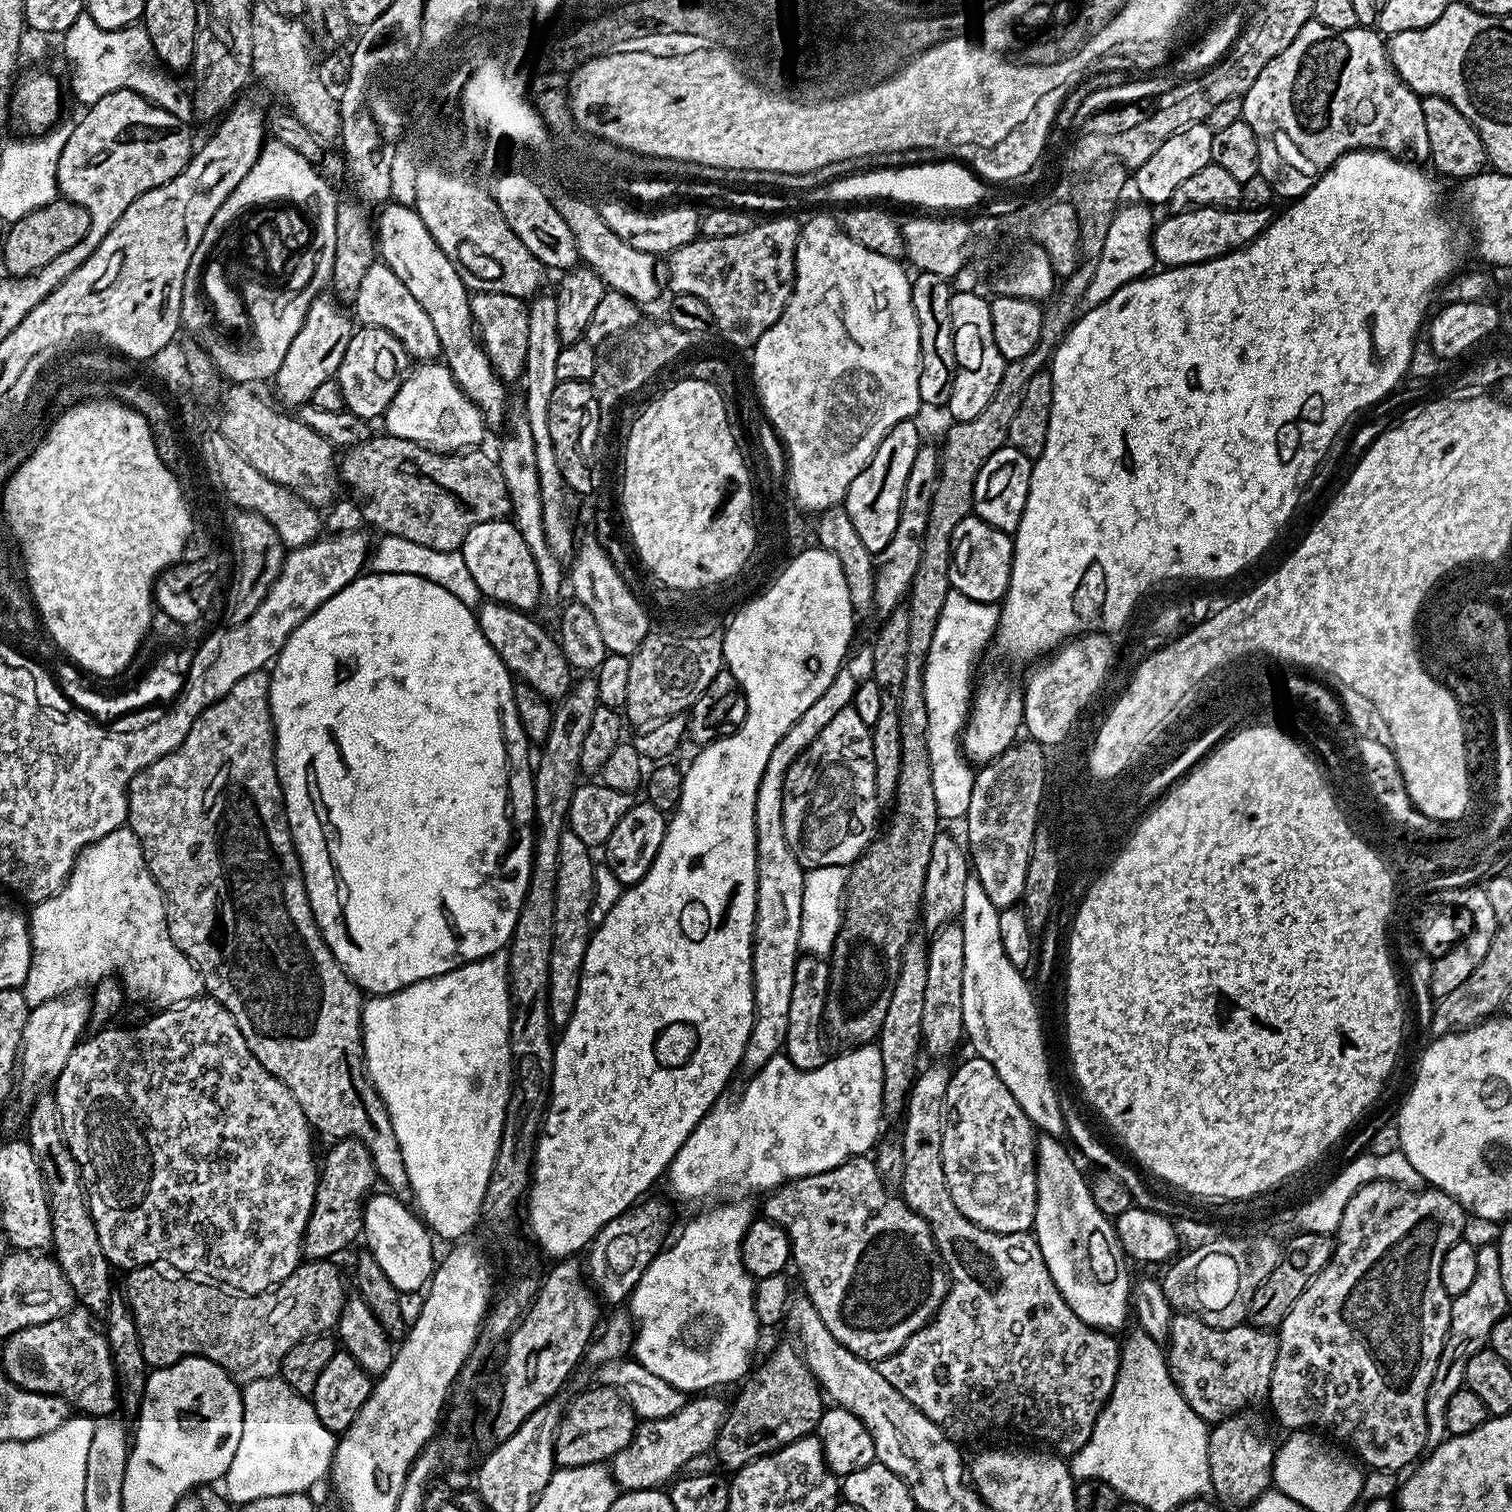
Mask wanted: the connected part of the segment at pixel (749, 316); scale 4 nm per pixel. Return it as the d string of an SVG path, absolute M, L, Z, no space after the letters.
M776 214L753 223L750 230L742 234L734 234L730 238L706 236L691 240L686 246L674 250L667 257L668 284L673 293L681 296L697 296L710 306L710 314L714 314L719 335L724 335L732 344L744 350L751 349L753 344L778 322L782 310L792 293L796 277L796 251L800 237L801 221L792 216Z

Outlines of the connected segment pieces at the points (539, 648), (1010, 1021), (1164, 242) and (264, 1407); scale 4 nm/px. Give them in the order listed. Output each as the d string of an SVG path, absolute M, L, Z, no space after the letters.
M485 599L476 612L476 621L480 624L486 642L494 646L494 650L500 655L502 662L517 681L528 683L538 694L549 701L559 701L574 683L574 670L566 662L556 638L549 631L547 633L538 621L531 620L528 616L531 615L527 611L512 608L509 604L500 604L496 600Z
M975 874L966 878L966 898L958 917L964 943L964 965L962 966L962 1022L964 1036L972 1043L972 1052L981 1056L1002 1078L1006 1090L1014 1094L1014 1102L1022 1106L1026 1118L1043 1135L1063 1137L1066 1132L1066 1113L1060 1109L1060 1096L1052 1085L1052 1072L1048 1069L1048 1052L1044 1049L1044 1028L1040 1025L1040 1012L1036 1009L1036 1000L1024 981L1025 973L1006 958L1006 950L1002 950L1002 934L998 934L998 918L1000 909L990 902L986 890L982 890L982 882Z
M1271 207L1245 208L1191 208L1185 212L1172 212L1152 230L1152 249L1157 261L1169 268L1181 268L1187 264L1201 264L1224 256L1234 248L1245 248L1272 223Z
M276 1376L258 1378L243 1385L244 1413L242 1414L242 1438L238 1438L238 1450L234 1450L234 1462L222 1478L223 1491L233 1505L249 1504L258 1498L270 1498L278 1494L307 1493L320 1479L329 1475L332 1455L336 1453L337 1437L314 1414L314 1406L307 1396L300 1396L285 1380Z

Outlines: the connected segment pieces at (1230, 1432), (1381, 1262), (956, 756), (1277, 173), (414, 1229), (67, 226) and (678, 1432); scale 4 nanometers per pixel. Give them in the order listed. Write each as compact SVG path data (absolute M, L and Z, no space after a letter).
M1245 1410L1219 1421L1208 1434L1208 1465L1215 1499L1221 1505L1247 1509L1272 1484L1274 1444L1263 1436L1264 1424Z
M1370 1181L1350 1198L1345 1213L1342 1214L1340 1228L1334 1233L1335 1248L1328 1265L1309 1282L1305 1292L1290 1306L1284 1321L1278 1327L1278 1358L1274 1362L1274 1374L1270 1378L1266 1400L1267 1403L1272 1403L1272 1412L1284 1430L1315 1430L1327 1434L1333 1441L1351 1449L1372 1470L1384 1469L1385 1472L1399 1473L1400 1468L1407 1469L1415 1465L1425 1455L1427 1391L1430 1390L1444 1340L1448 1336L1453 1302L1453 1297L1442 1286L1442 1258L1446 1250L1450 1250L1450 1246L1454 1246L1465 1235L1464 1216L1466 1217L1466 1209L1453 1196L1431 1186L1424 1186L1416 1191L1395 1184L1394 1181Z
M955 590L946 594L946 606L942 606L942 614L938 618L938 626L934 626L934 638L930 642L930 654L924 663L924 697L926 698L926 714L928 715L928 749L930 750L930 770L934 778L934 802L936 803L936 815L941 821L944 820L960 820L963 821L970 810L970 790L974 790L974 778L976 772L973 765L969 763L964 755L962 747L962 733L965 724L968 723L968 710L972 707L972 697L974 695L974 680L972 684L972 675L976 672L976 663L980 660L980 655L984 652L984 647L987 644L993 643L996 627L1000 621L1000 610L997 605L983 604L982 602L974 602L970 598L966 598L966 594Z
M1313 18L1304 23L1302 30L1298 30L1298 38L1294 38L1294 42L1290 42L1276 57L1266 62L1265 68L1254 78L1248 92L1242 97L1242 119L1250 126L1250 130L1254 130L1254 138L1258 138L1259 175L1264 176L1266 182L1270 182L1272 191L1277 197L1295 198L1308 192L1319 176L1332 167L1335 160L1342 159L1347 152L1375 150L1405 162L1427 161L1430 157L1430 138L1426 135L1426 118L1422 114L1420 101L1421 97L1402 82L1402 78L1389 62L1386 40L1379 31L1368 26L1357 26L1350 30L1330 30Z
M373 1194L364 1205L364 1231L362 1240L367 1251L378 1258L378 1266L390 1278L390 1282L402 1292L419 1292L431 1281L434 1271L432 1260L432 1240L434 1236L423 1219L411 1207L404 1205L403 1199L392 1194Z
M63 198L34 210L18 221L14 221L4 236L4 272L9 276L28 276L42 266L54 262L58 254L78 246L90 230L90 214L82 206Z
M700 1394L668 1418L641 1421L629 1445L610 1460L614 1481L625 1491L661 1487L666 1480L671 1481L693 1456L709 1451L715 1445L725 1415L726 1404L716 1394Z

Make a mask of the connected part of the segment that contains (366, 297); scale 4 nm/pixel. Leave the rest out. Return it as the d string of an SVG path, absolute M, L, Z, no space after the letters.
M382 262L372 264L370 270L366 270L366 274L362 278L362 286L358 286L354 307L356 307L357 316L355 319L357 321L360 319L361 325L381 328L394 334L394 338L398 338L398 342L402 342L402 346L413 361L432 362L441 355L434 322L430 322L426 310L422 310L422 306L418 306L414 294L410 294L410 290L406 290L406 286L402 286L398 274L394 274L394 270L390 270Z

